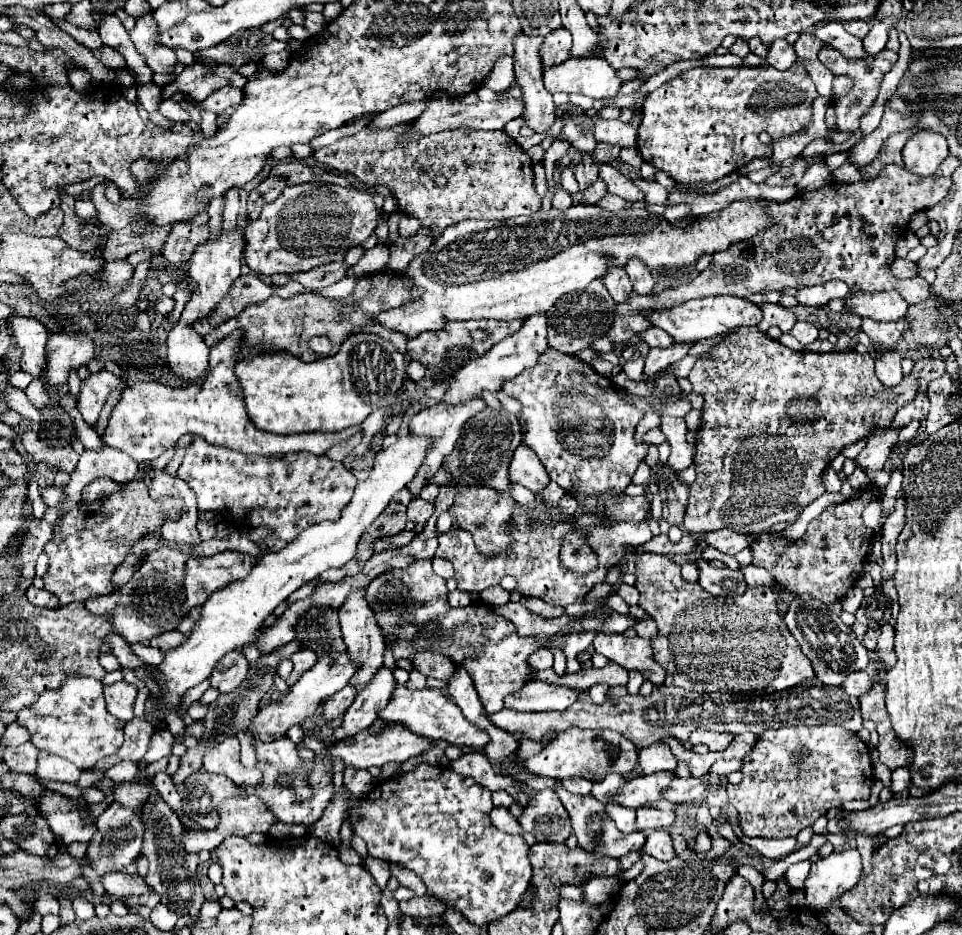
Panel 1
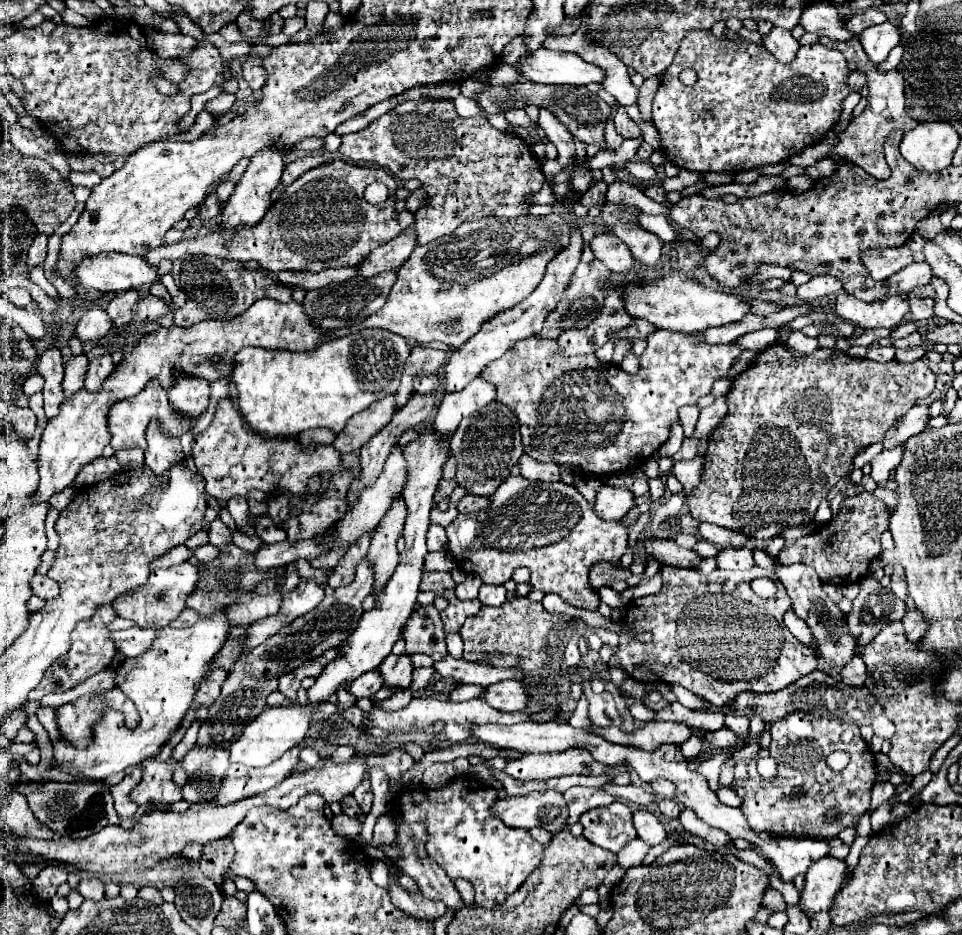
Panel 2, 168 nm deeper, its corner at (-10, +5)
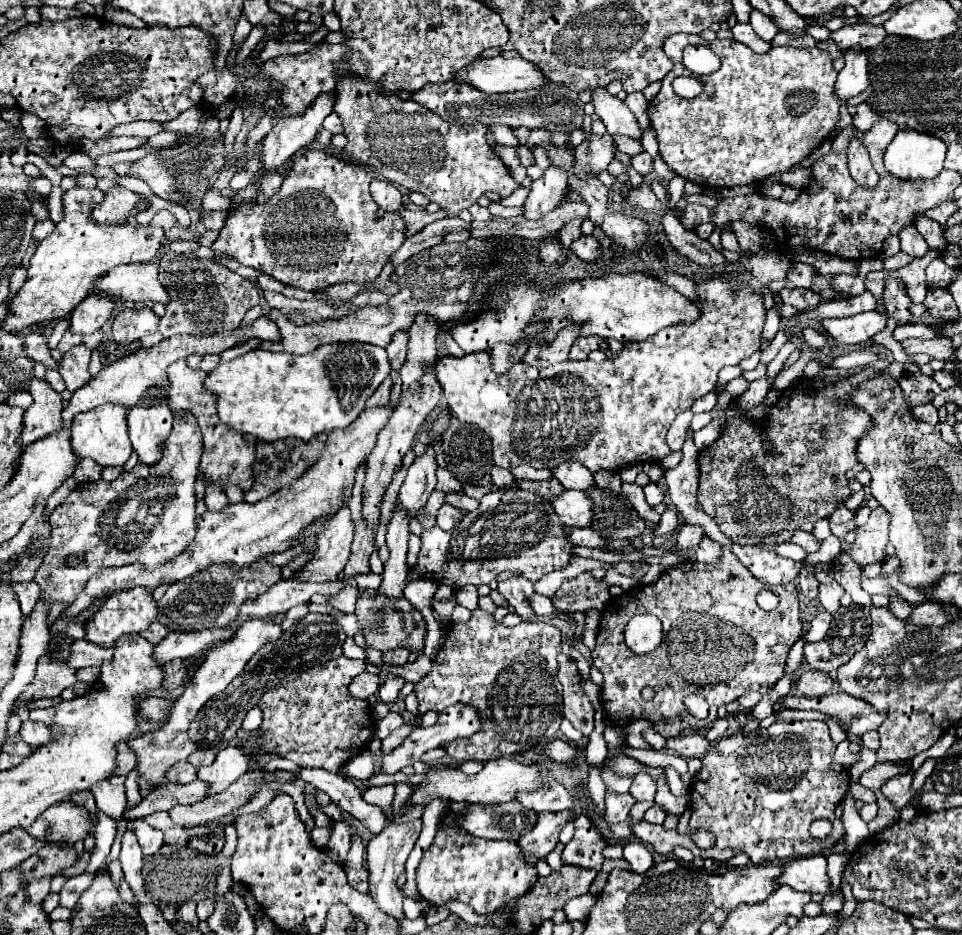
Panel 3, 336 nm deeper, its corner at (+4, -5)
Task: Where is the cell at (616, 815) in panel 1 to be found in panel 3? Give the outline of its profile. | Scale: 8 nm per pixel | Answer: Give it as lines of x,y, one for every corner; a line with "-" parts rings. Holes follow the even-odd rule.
638,840
624,842
624,860
628,860
634,872
646,872
654,864
652,852
646,846
642,846
642,842

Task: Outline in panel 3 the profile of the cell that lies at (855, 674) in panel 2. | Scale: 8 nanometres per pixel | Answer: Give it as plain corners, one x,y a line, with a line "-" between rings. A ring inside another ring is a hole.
806,670
796,680
796,688
798,688
800,696
826,696
834,690
834,682
828,674
822,674
816,670

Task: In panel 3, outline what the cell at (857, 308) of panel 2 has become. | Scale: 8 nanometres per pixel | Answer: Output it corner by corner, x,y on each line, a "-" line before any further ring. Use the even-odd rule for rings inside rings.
862,312
850,318
824,320
822,326
826,334
830,334
840,344
862,344
870,340
874,334
884,330
888,322
886,314
880,312

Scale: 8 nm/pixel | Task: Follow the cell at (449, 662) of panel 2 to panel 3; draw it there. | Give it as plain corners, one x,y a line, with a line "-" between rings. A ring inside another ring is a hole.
420,654
416,660
400,666
400,668
386,668
382,666
384,672
392,672
396,676
404,676
408,682
420,682
430,670
432,670
432,660
426,656
426,654

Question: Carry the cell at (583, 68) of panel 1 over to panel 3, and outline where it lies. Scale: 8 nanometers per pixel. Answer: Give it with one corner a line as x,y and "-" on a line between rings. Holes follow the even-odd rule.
490,58
490,60
472,60
472,68
462,68
456,82
468,82
470,86
486,92
486,94
500,94
500,92
520,92
532,90
546,84
546,74
526,62
524,58

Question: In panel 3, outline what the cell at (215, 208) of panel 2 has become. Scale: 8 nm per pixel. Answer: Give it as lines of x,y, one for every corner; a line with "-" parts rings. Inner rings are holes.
218,188
206,190
202,198
202,212
216,212
216,210
226,210
226,208
228,208
228,198
224,198

